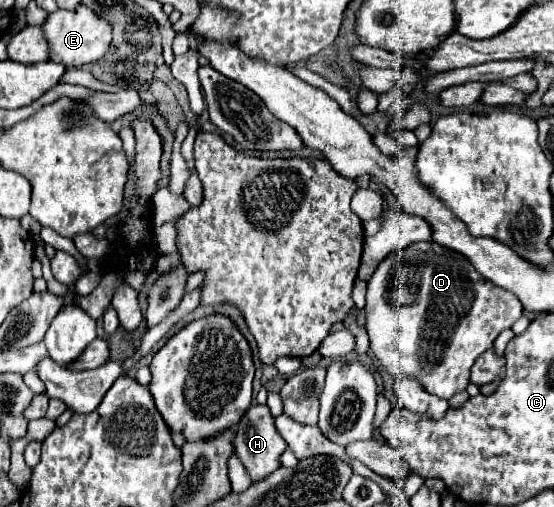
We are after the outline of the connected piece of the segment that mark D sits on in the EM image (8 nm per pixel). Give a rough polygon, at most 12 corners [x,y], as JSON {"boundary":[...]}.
{"boundary":[[434,242],[380,260],[376,360],[448,400],[522,302]]}

